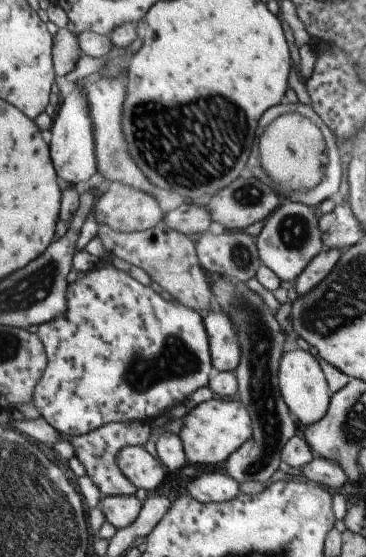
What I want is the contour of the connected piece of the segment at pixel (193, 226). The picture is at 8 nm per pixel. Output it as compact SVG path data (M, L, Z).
M183 203L165 214L166 216L163 220L165 224L169 225L169 228L192 238L203 234L213 221L210 212L201 205L192 206L191 204Z

